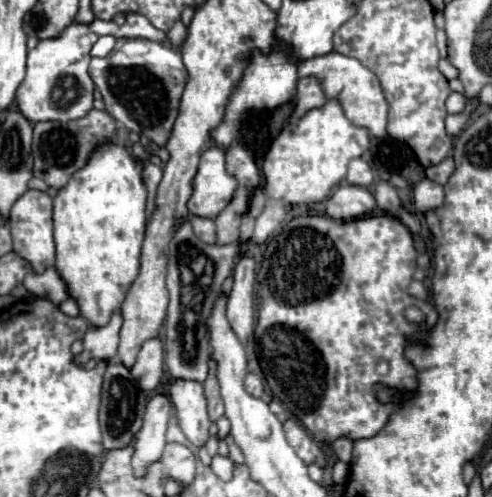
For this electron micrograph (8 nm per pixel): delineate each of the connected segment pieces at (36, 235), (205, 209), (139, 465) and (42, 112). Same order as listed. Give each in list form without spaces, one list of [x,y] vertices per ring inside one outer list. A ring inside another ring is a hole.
[[[26,191],[10,211],[10,233],[14,251],[32,263],[34,273],[42,273],[54,265],[54,239],[52,239],[52,199],[44,191]]]
[[[218,147],[206,149],[200,157],[196,181],[192,181],[192,197],[188,199],[188,213],[214,219],[232,199],[236,179],[226,173],[224,151]]]
[[[154,395],[144,413],[144,425],[136,439],[136,453],[132,459],[134,475],[142,477],[146,473],[146,465],[160,459],[166,445],[166,427],[172,415],[172,403],[166,395]]]
[[[72,23],[64,29],[64,33],[58,39],[46,39],[40,41],[32,51],[28,51],[26,61],[26,77],[16,93],[16,103],[20,113],[28,117],[28,121],[72,121],[84,117],[92,109],[94,101],[94,83],[88,75],[88,63],[90,63],[90,49],[96,43],[98,35],[90,31],[88,25]],[[64,77],[72,79],[70,85],[66,85]],[[72,87],[76,93],[66,95],[66,91]]]

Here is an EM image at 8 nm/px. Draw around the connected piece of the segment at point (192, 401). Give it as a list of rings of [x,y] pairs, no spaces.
[[[174,379],[174,383],[170,385],[170,399],[176,409],[178,425],[184,431],[186,439],[196,447],[206,445],[210,437],[208,435],[210,419],[208,419],[202,383]]]

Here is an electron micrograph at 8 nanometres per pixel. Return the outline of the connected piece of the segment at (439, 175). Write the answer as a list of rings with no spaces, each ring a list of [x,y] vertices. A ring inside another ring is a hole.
[[[446,157],[438,165],[428,167],[426,169],[426,177],[432,179],[432,181],[436,181],[436,183],[440,183],[440,185],[444,185],[448,181],[448,177],[452,175],[452,171],[454,171],[454,161],[452,161],[452,157]]]

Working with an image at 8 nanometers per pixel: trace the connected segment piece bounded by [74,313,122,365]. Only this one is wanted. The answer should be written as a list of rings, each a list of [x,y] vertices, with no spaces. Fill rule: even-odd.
[[[114,313],[110,323],[94,329],[90,327],[84,335],[84,349],[80,355],[74,357],[76,365],[84,365],[90,359],[94,361],[112,361],[116,359],[116,347],[118,347],[118,333],[122,327],[120,313]]]

